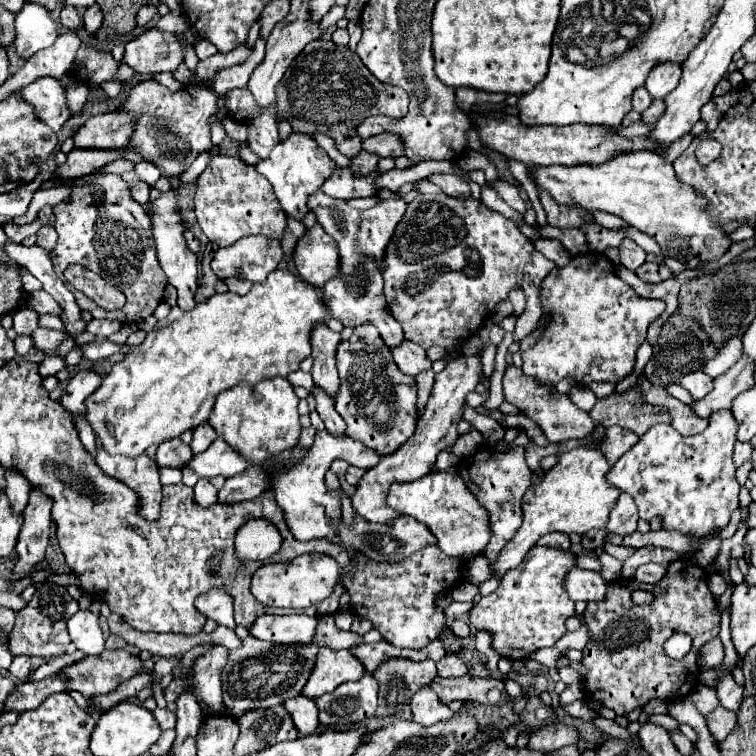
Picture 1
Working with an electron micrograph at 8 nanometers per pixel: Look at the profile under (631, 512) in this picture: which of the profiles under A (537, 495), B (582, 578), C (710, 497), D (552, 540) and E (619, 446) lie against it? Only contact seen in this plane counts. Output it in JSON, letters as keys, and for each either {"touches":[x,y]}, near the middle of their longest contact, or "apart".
{"A":{"touches":[611,509]},"B":"apart","C":{"touches":[633,501]},"D":"apart","E":"apart"}

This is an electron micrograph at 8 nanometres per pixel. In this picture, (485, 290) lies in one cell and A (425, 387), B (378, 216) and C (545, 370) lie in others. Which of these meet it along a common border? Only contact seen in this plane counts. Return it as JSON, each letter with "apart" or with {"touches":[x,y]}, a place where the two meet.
{"A":"apart","B":{"touches":[391,236]},"C":{"touches":[540,289]}}

